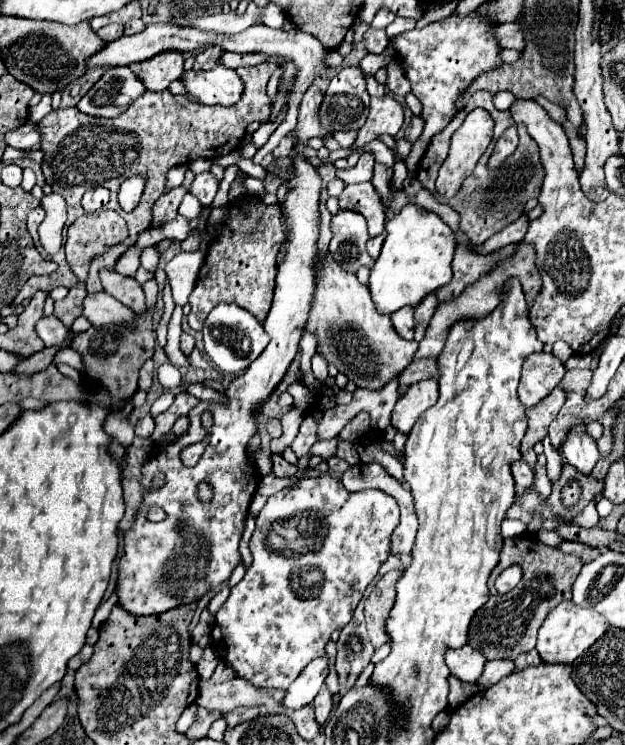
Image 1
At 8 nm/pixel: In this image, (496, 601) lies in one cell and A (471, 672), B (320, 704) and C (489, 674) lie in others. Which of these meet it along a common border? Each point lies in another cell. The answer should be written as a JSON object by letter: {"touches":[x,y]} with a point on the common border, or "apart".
{"A":{"touches":[478,650]},"B":"apart","C":{"touches":[501,659]}}

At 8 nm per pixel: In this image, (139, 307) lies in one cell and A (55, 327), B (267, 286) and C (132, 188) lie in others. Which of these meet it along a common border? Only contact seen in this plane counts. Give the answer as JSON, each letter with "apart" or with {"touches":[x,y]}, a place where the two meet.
{"A":"apart","B":"apart","C":"apart"}

